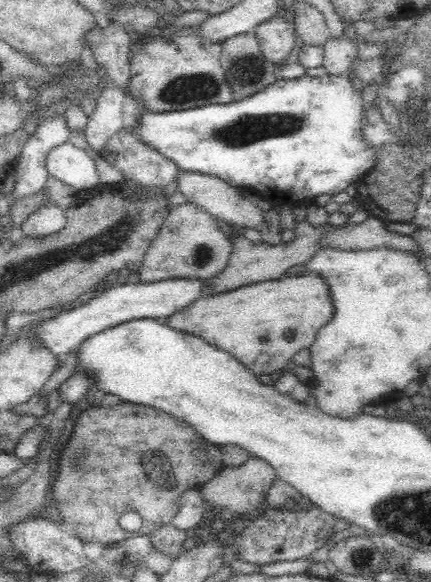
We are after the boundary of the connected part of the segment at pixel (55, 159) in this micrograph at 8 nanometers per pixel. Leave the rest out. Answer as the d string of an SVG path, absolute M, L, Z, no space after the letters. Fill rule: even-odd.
M70 141L53 148L47 154L46 168L47 172L76 191L91 190L101 184L97 162Z

